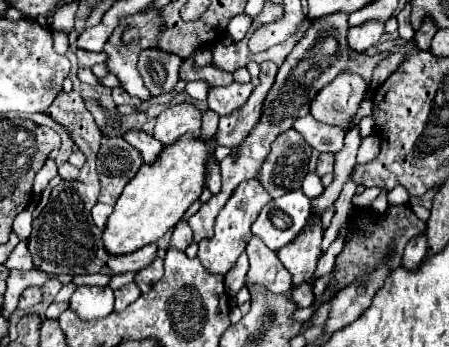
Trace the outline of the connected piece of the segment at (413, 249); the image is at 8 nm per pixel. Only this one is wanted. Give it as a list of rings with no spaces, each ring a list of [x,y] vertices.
[[[418,234],[406,244],[402,266],[414,270],[426,258],[426,254],[428,254],[428,238],[426,238],[426,234]]]

